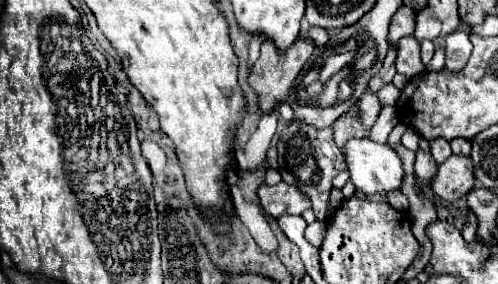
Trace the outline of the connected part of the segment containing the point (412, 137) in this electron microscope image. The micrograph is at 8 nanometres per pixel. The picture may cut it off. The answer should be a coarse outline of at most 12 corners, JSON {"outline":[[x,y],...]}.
{"outline":[[411,127],[405,131],[401,143],[407,149],[419,149],[419,133]]}

